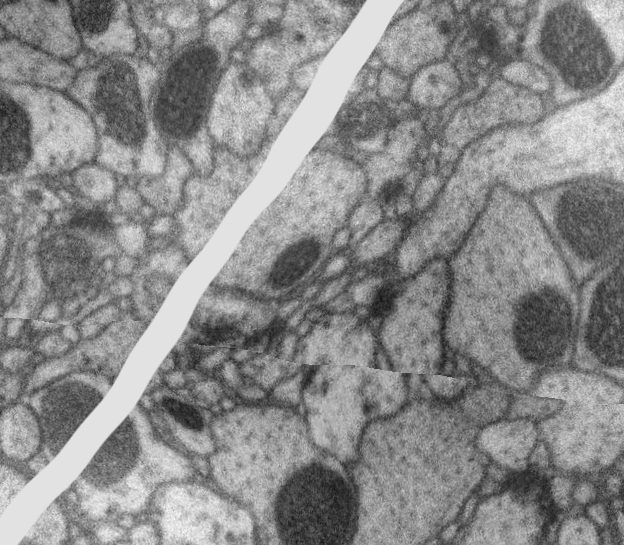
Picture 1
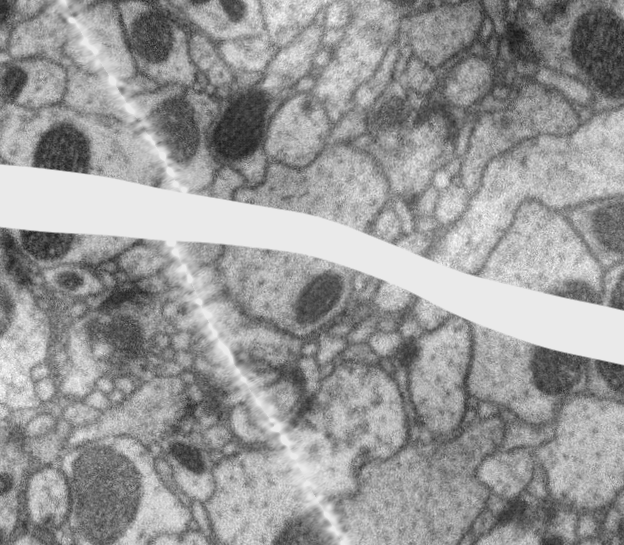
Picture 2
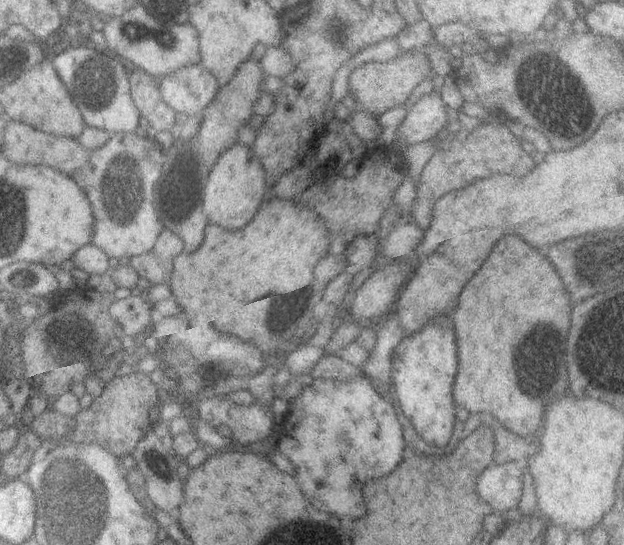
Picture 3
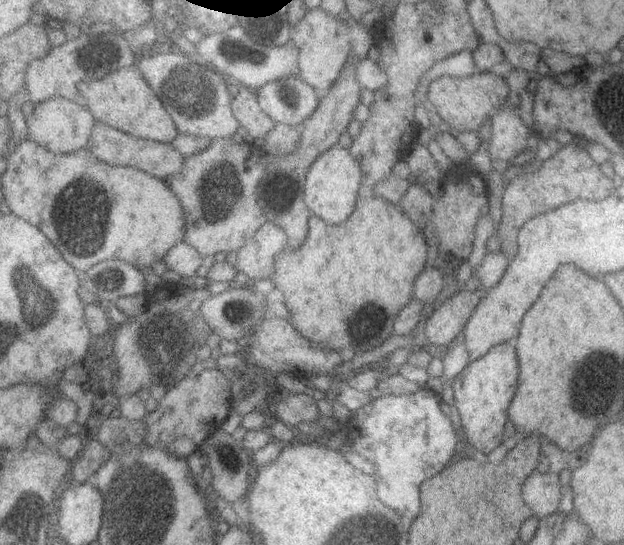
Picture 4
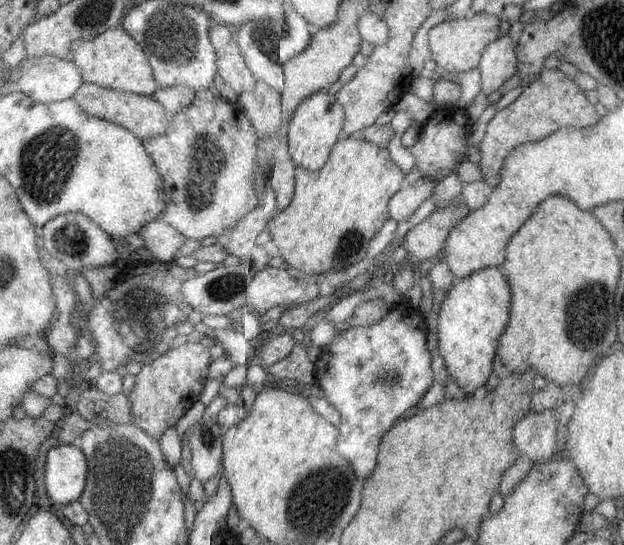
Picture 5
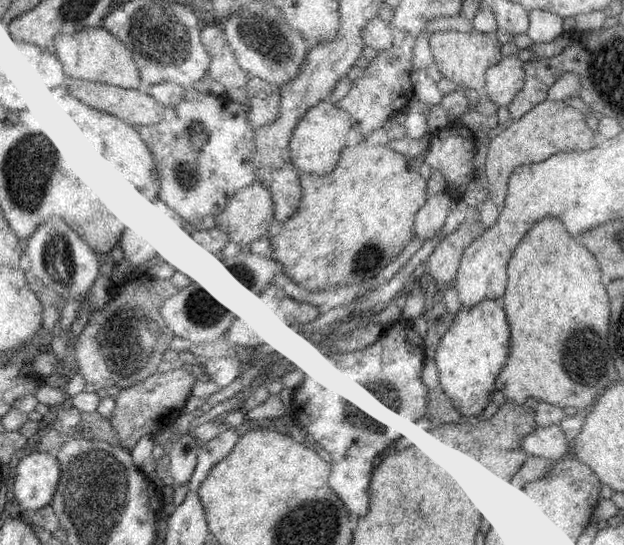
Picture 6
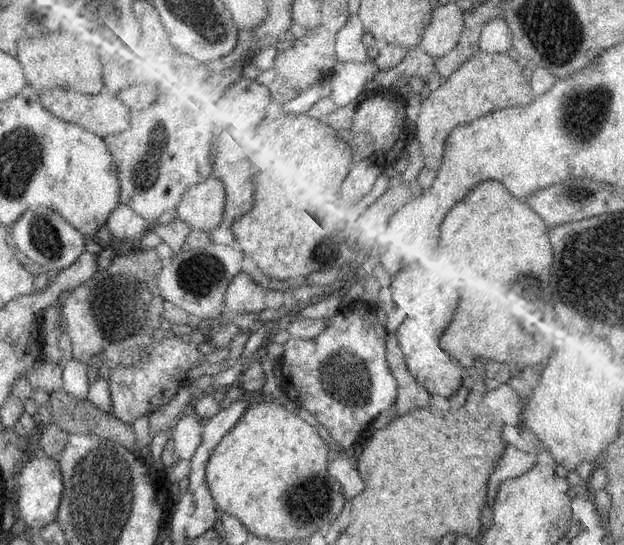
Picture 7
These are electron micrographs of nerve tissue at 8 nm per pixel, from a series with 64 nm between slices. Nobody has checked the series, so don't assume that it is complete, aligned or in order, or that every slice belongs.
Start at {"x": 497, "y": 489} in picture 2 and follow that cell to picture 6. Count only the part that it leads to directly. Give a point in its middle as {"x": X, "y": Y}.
{"x": 546, "y": 441}

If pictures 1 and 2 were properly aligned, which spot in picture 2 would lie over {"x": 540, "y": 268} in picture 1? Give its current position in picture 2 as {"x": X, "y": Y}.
{"x": 567, "y": 264}

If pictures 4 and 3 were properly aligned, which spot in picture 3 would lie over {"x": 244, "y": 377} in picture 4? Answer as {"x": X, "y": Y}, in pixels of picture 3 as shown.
{"x": 173, "y": 378}

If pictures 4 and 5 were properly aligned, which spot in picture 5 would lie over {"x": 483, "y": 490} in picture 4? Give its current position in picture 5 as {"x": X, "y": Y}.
{"x": 459, "y": 435}

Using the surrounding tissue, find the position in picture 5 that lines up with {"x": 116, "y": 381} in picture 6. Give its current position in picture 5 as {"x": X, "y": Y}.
{"x": 138, "y": 359}

